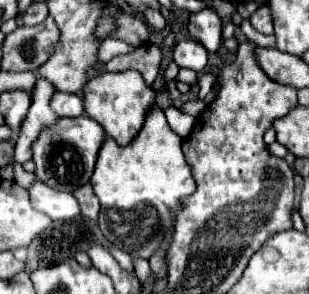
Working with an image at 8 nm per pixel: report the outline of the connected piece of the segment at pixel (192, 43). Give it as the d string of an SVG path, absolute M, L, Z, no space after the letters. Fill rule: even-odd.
M184 39L184 41L178 41L174 47L174 61L180 67L188 67L188 69L200 73L206 67L208 51L196 39Z

